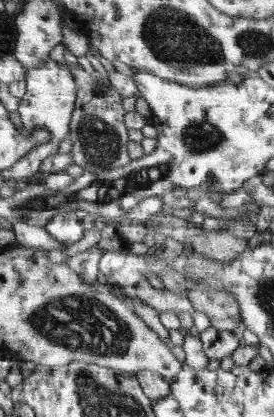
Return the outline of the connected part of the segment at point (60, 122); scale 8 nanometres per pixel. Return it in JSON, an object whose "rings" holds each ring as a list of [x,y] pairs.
{"rings":[[[49,56],[35,70],[27,70],[25,82],[26,93],[19,100],[17,110],[21,117],[20,130],[23,133],[33,133],[35,128],[45,128],[45,130],[51,132],[51,141],[29,154],[29,160],[31,160],[29,162],[29,174],[37,174],[43,160],[59,154],[59,146],[61,146],[63,138],[69,137],[69,133],[71,133],[71,121],[76,107],[75,101],[77,101],[79,86],[77,86],[75,76],[73,76],[71,66],[66,62],[58,64]]]}

